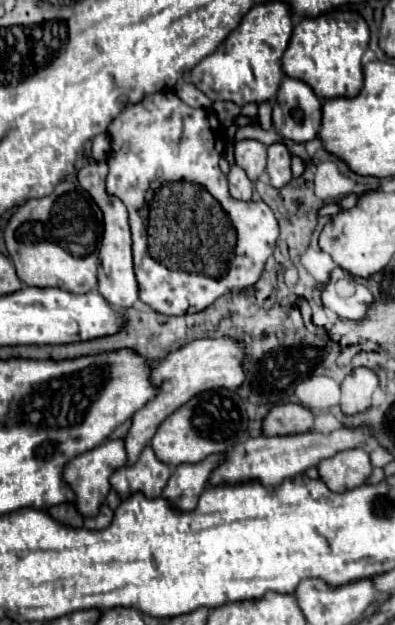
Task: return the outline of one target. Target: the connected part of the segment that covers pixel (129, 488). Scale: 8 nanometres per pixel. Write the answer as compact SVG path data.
M146 446L138 458L136 464L132 466L122 466L118 468L110 484L122 498L134 492L144 492L148 498L158 498L170 478L172 470L168 464L160 462L150 446Z

